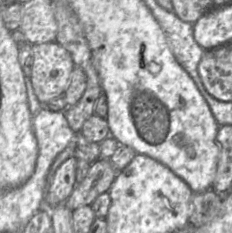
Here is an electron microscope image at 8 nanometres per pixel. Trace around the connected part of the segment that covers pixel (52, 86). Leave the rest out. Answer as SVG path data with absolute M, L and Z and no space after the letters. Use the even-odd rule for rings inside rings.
M57 42L32 45L31 82L42 104L65 94L75 64L71 54Z

